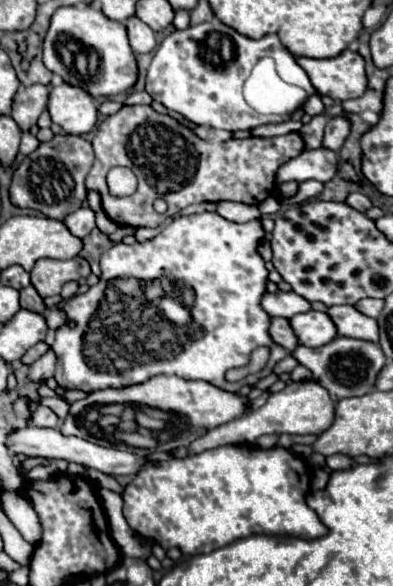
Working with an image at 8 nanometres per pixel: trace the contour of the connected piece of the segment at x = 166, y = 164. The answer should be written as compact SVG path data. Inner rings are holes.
M123 106L117 114L109 116L97 130L93 138L93 150L95 150L95 164L91 172L87 174L87 188L97 190L103 200L103 208L107 216L123 226L159 226L179 210L183 210L189 204L197 202L221 202L221 200L233 200L233 202L243 202L243 204L261 204L275 188L275 174L281 164L287 160L295 158L305 150L305 142L297 132L285 134L285 136L275 136L275 138L231 138L227 142L207 142L201 140L193 130L177 122L175 118L167 114L155 112L151 106ZM115 166L125 166L131 168L133 174L137 176L137 190L131 196L111 196L107 188L107 172ZM163 198L169 208L165 214L157 214L153 210L153 200Z

